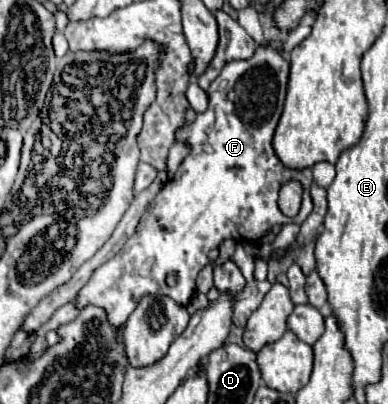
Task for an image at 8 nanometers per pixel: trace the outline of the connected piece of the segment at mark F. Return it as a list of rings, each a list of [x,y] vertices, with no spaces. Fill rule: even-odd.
[[[258,46],[248,60],[228,62],[208,88],[208,108],[196,114],[194,122],[184,122],[176,130],[176,142],[190,146],[176,176],[160,190],[154,202],[144,212],[136,234],[124,244],[120,254],[100,266],[88,284],[80,290],[76,302],[62,306],[42,328],[30,348],[30,354],[40,354],[46,342],[46,332],[56,330],[64,322],[72,322],[80,306],[96,304],[106,310],[108,320],[120,328],[128,314],[144,294],[170,296],[186,306],[196,292],[196,276],[210,262],[210,250],[216,250],[222,240],[258,242],[272,226],[288,222],[302,224],[312,212],[310,186],[312,170],[288,170],[278,160],[272,148],[272,136],[282,114],[290,64],[282,52],[272,46]],[[288,180],[298,180],[304,188],[302,208],[294,218],[288,218],[278,208],[278,190]],[[178,272],[176,286],[166,286],[166,276]]]

